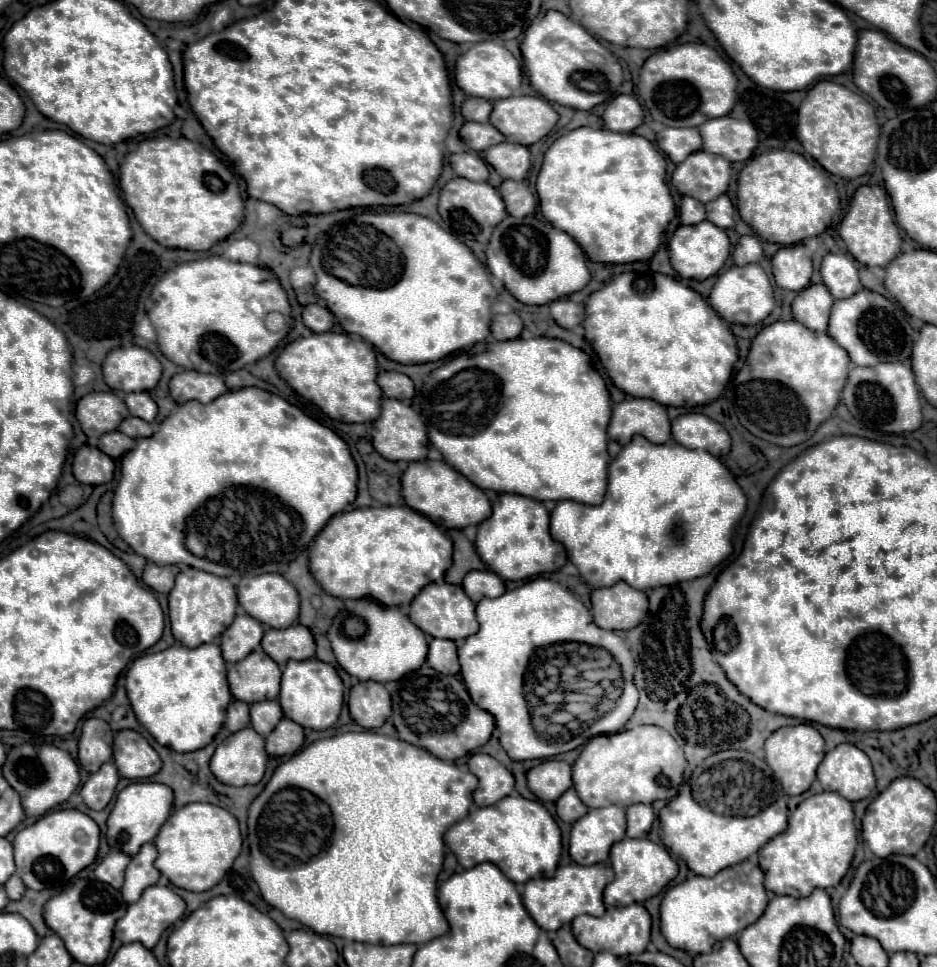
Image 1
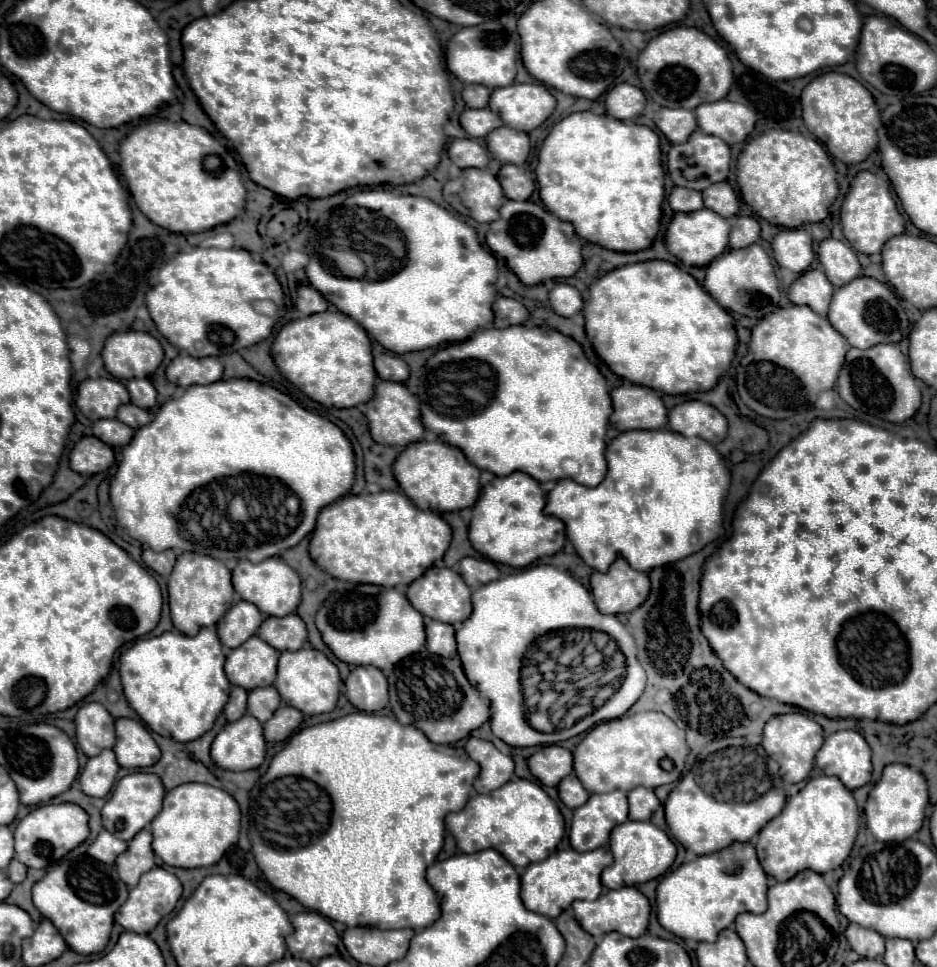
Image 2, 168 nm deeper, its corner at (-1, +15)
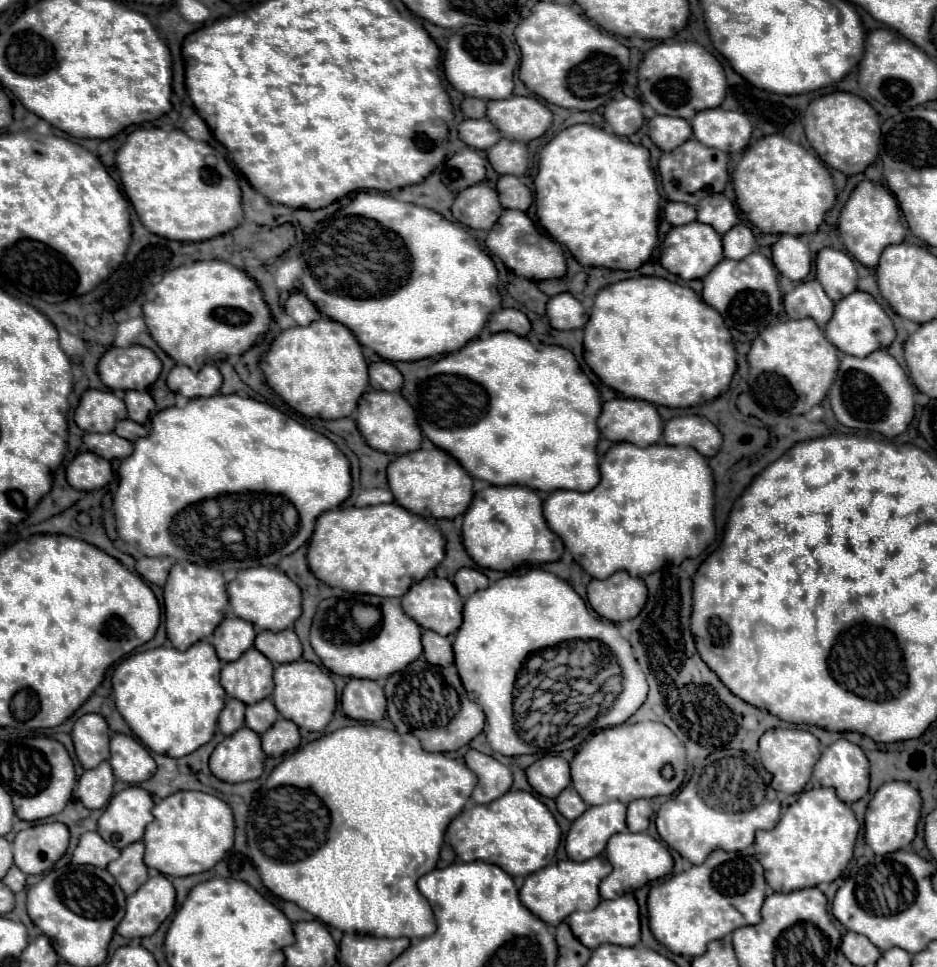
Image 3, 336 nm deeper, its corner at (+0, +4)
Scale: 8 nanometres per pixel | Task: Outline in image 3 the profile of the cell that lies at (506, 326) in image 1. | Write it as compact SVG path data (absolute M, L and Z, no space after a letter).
M501 308L493 312L487 326L491 332L513 332L517 336L527 336L527 332L531 330L527 316L515 308Z

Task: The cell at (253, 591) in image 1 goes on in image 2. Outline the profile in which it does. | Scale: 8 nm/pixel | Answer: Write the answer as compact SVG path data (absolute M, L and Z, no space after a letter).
M270 557L260 563L250 563L250 561L238 561L238 565L232 571L232 583L236 593L244 599L254 603L262 613L274 615L274 617L286 617L290 613L296 613L296 607L300 603L300 577L298 573L282 563L280 557Z

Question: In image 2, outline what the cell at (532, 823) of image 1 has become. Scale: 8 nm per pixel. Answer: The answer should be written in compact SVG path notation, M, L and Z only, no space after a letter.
M514 779L488 795L476 795L458 813L446 815L446 829L454 835L462 853L482 849L500 851L514 867L542 861L564 836L564 817L544 789L526 779Z

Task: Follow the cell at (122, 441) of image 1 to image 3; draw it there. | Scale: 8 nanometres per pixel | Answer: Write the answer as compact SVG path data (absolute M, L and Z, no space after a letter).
M115 432L109 434L83 434L83 444L87 446L89 452L113 460L113 458L127 458L133 452L133 444L125 438L119 438Z

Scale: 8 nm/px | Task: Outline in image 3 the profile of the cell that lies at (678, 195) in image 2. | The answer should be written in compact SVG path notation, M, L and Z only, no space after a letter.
M669 202L665 206L665 220L671 224L671 226L683 226L683 224L689 224L697 218L697 212L693 206L689 204L681 204L681 202Z

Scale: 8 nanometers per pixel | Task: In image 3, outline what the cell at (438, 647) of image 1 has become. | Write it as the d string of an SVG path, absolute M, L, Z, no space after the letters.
M433 630L423 632L423 656L437 666L449 666L453 664L453 648L451 640L445 636L439 636Z

